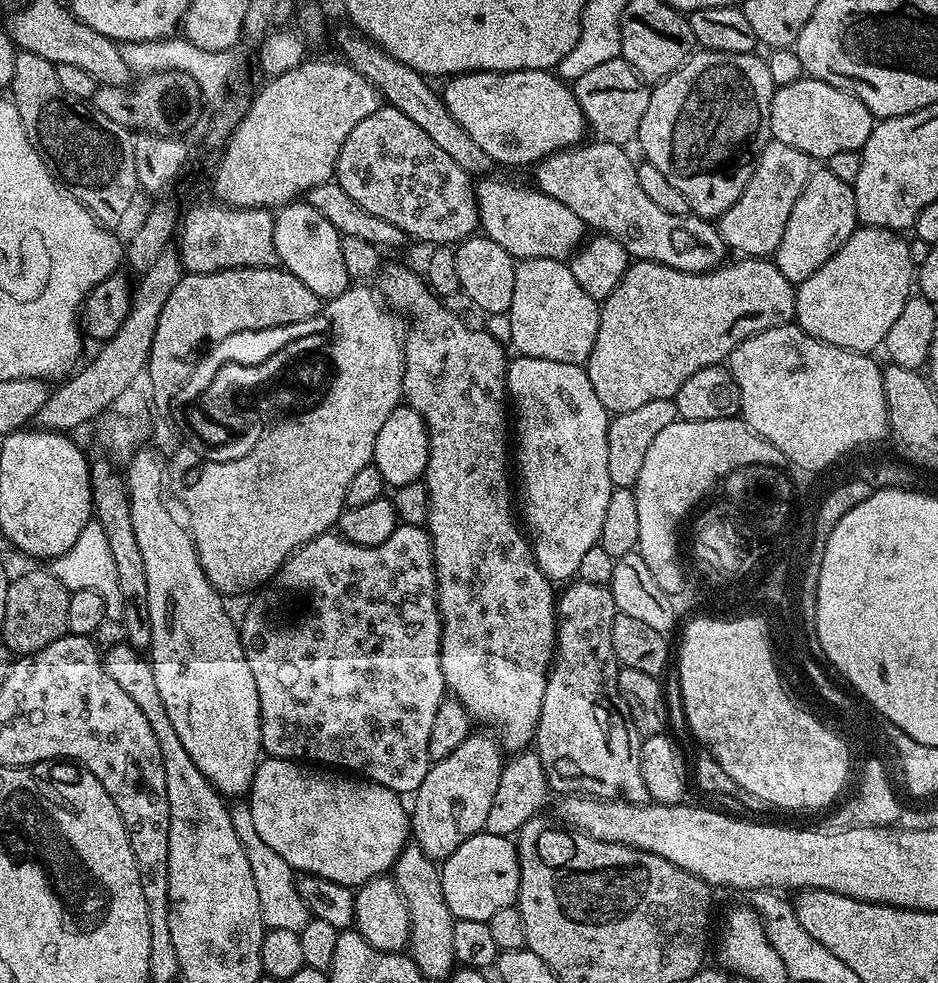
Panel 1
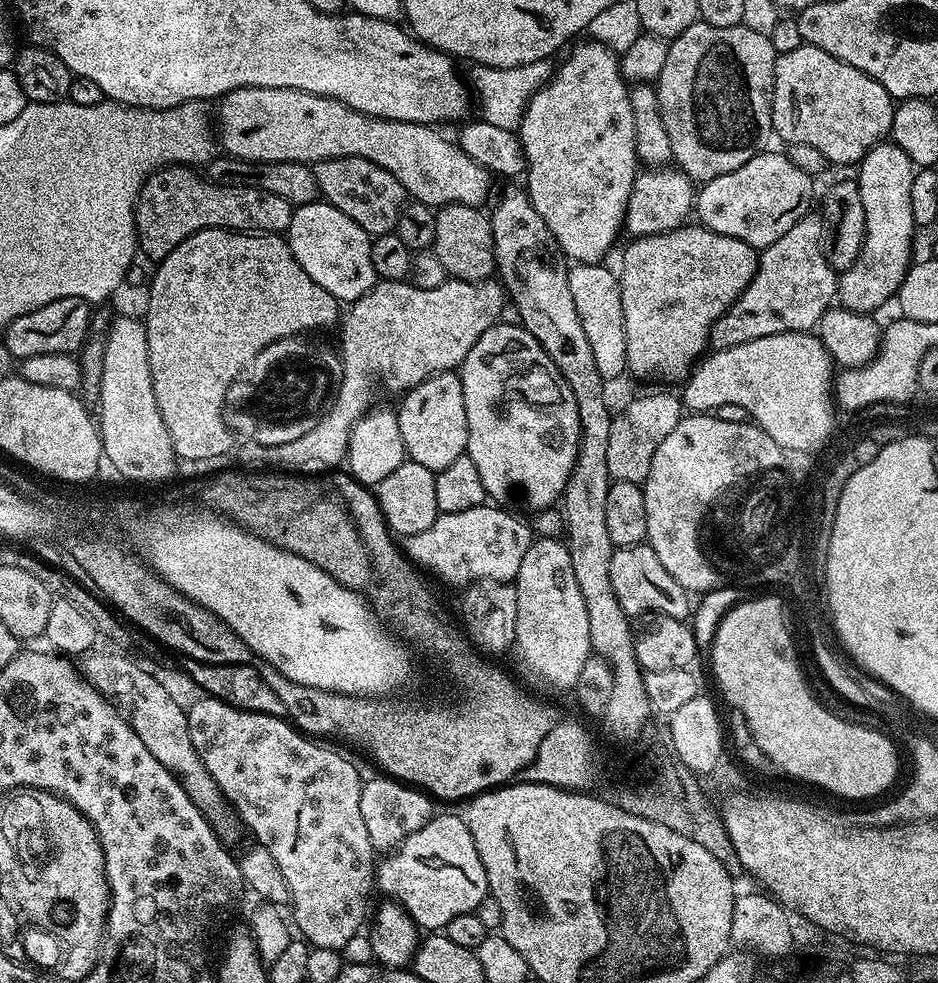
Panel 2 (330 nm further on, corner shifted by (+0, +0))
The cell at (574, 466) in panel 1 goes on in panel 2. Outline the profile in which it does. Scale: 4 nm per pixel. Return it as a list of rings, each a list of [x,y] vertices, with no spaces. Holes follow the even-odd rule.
[[[495,324],[460,363],[458,375],[462,382],[462,398],[466,402],[468,447],[466,454],[482,477],[485,497],[500,506],[512,499],[529,504],[532,510],[553,507],[563,497],[570,470],[580,445],[580,423],[574,394],[566,386],[560,372],[550,362],[546,350],[524,327]]]

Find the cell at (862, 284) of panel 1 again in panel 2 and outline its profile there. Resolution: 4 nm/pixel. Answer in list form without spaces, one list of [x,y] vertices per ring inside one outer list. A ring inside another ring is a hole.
[[[891,142],[876,144],[858,165],[858,183],[862,210],[866,214],[864,245],[854,262],[838,276],[838,300],[855,312],[875,313],[900,291],[900,283],[913,263],[912,231],[917,227],[910,214],[910,185],[914,182],[914,165],[906,150]]]

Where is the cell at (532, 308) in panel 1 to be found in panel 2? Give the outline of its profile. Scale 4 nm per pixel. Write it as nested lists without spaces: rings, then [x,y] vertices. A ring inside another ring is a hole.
[[[573,263],[568,269],[570,278],[570,294],[574,297],[574,306],[578,310],[578,318],[582,318],[582,330],[586,330],[586,338],[590,341],[590,350],[594,350],[594,362],[598,362],[598,374],[606,382],[616,380],[625,375],[626,362],[626,322],[622,314],[622,290],[620,278],[615,271],[604,268],[603,263]]]

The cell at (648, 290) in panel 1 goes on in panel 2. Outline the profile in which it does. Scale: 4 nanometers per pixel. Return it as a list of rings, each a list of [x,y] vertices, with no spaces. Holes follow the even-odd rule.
[[[696,222],[685,223],[672,232],[657,236],[637,237],[631,243],[618,267],[622,314],[626,322],[627,371],[636,376],[661,376],[664,380],[683,381],[709,347],[712,323],[722,318],[742,290],[750,286],[760,261],[757,249]]]

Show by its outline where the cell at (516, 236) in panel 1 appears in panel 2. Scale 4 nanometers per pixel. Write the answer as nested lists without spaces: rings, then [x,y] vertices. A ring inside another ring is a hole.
[[[236,88],[233,92],[229,92],[227,96],[219,101],[220,104],[220,132],[218,128],[218,140],[224,143],[224,148],[229,157],[235,158],[241,162],[259,162],[261,164],[281,164],[287,160],[298,164],[311,165],[318,160],[333,160],[334,158],[342,158],[343,156],[361,156],[370,162],[374,162],[378,166],[382,166],[390,174],[394,174],[396,181],[403,186],[405,193],[413,201],[426,204],[429,206],[443,206],[445,204],[475,204],[483,205],[483,200],[488,196],[488,180],[490,173],[483,168],[478,162],[474,162],[468,157],[459,143],[447,140],[444,136],[436,133],[435,127],[427,124],[411,124],[410,122],[402,122],[401,120],[381,120],[374,116],[365,116],[362,112],[356,112],[352,108],[347,108],[345,104],[339,100],[331,100],[329,96],[315,96],[313,92],[299,92],[297,88]]]

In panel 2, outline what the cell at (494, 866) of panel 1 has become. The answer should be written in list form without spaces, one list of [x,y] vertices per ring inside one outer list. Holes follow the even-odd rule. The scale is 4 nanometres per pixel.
[[[433,815],[422,830],[414,830],[399,848],[385,856],[388,857],[379,861],[376,870],[375,887],[404,908],[420,930],[442,930],[450,918],[475,912],[482,898],[489,895],[486,870],[463,815]]]

